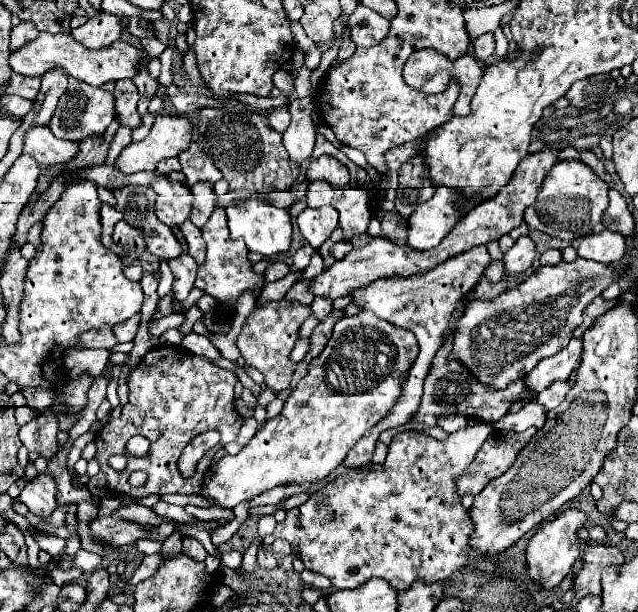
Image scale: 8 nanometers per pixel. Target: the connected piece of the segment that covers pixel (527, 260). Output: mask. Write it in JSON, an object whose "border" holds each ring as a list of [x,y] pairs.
{"border":[[[519,237],[517,243],[503,255],[503,275],[521,275],[525,273],[535,259],[535,243],[531,237]]]}

